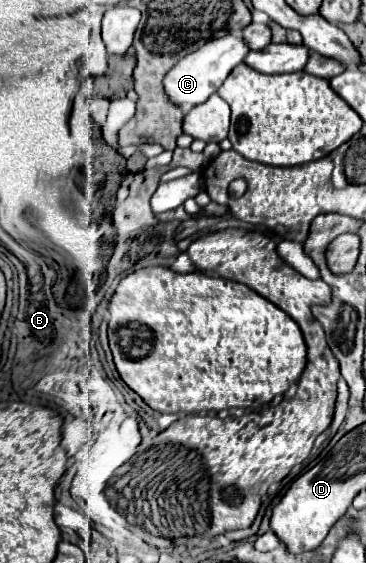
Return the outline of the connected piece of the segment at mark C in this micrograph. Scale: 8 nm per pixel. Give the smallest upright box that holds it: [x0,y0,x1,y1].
[164,35,248,111]

